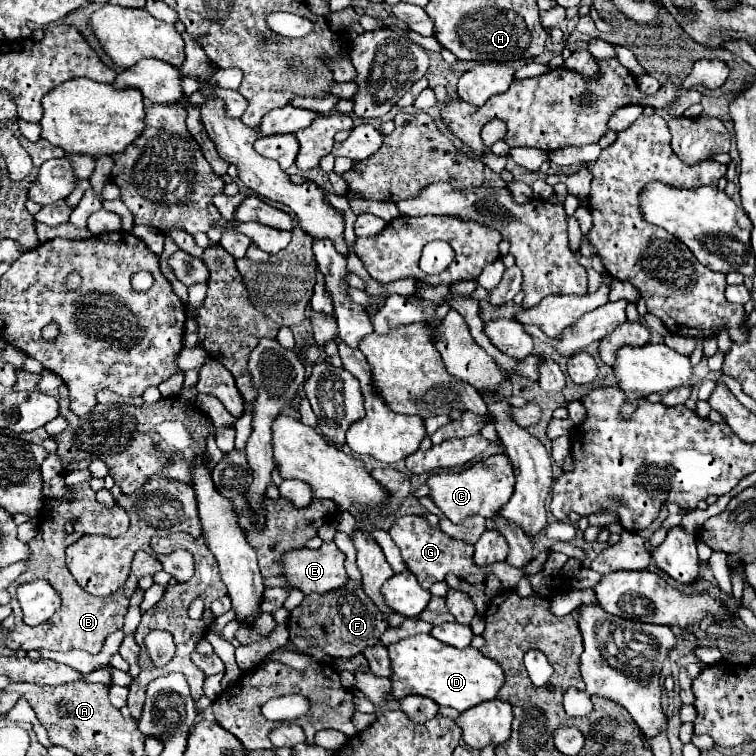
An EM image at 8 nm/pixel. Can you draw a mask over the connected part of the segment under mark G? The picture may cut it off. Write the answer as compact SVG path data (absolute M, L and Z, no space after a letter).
M409 515L409 517L399 517L391 529L389 529L391 539L399 547L403 561L407 569L417 577L421 587L429 589L435 581L443 581L447 573L455 573L457 577L469 575L469 573L479 573L479 567L473 565L471 561L471 545L457 541L439 529L431 529L429 523L421 515Z

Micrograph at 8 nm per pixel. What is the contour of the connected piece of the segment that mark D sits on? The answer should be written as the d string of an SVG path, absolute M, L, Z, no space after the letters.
M415 635L389 645L387 651L393 665L391 681L395 699L405 695L425 695L437 705L467 711L483 701L497 699L501 687L505 685L505 671L501 665L475 647L455 649L433 639L431 635Z

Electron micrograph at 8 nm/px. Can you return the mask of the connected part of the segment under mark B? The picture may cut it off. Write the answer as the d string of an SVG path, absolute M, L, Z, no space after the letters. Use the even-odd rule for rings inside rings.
M87 481L69 487L63 497L47 501L47 511L39 523L39 533L27 543L29 545L29 559L25 561L27 569L25 569L25 573L21 573L21 577L15 583L9 585L12 613L9 619L3 621L3 627L7 627L11 633L9 641L7 641L7 645L11 645L11 649L25 649L25 651L49 649L49 651L61 651L61 653L67 653L71 649L81 649L91 655L97 655L103 649L105 639L111 633L115 633L117 629L123 629L123 617L129 607L129 595L133 595L137 581L143 575L161 571L163 565L153 555L149 555L145 551L137 551L129 579L125 581L125 585L109 597L93 597L85 589L81 589L81 585L69 573L69 567L65 563L65 549L83 535L119 537L125 533L127 525L129 525L129 517L123 511L123 507L117 503L113 507L99 503L95 499L95 491L89 487ZM67 523L73 523L73 527L75 527L75 531L71 535L63 535ZM39 577L47 579L61 593L63 603L61 603L61 609L49 621L45 621L37 627L29 627L22 619L22 611L17 603L17 597L15 597L15 589L19 583L27 583L27 581L33 581Z

